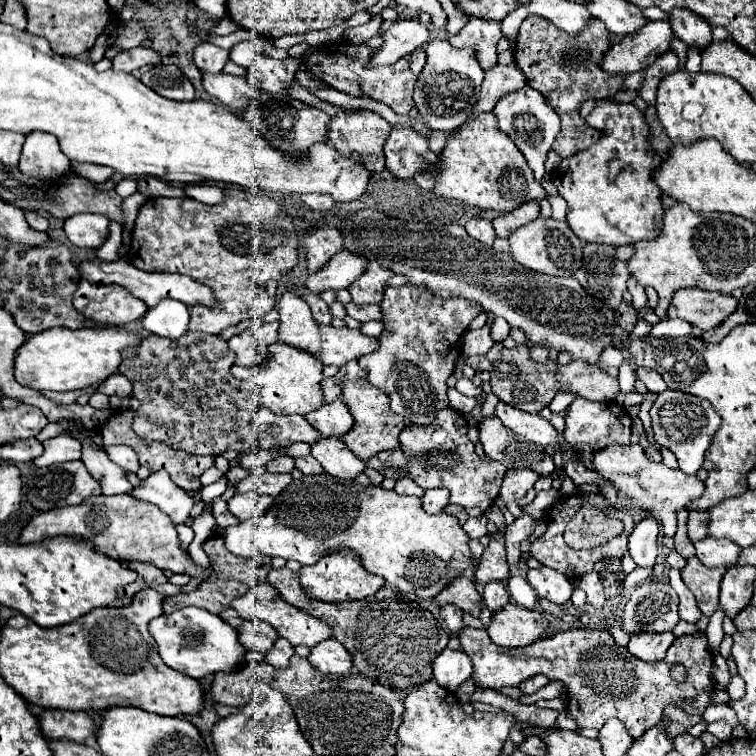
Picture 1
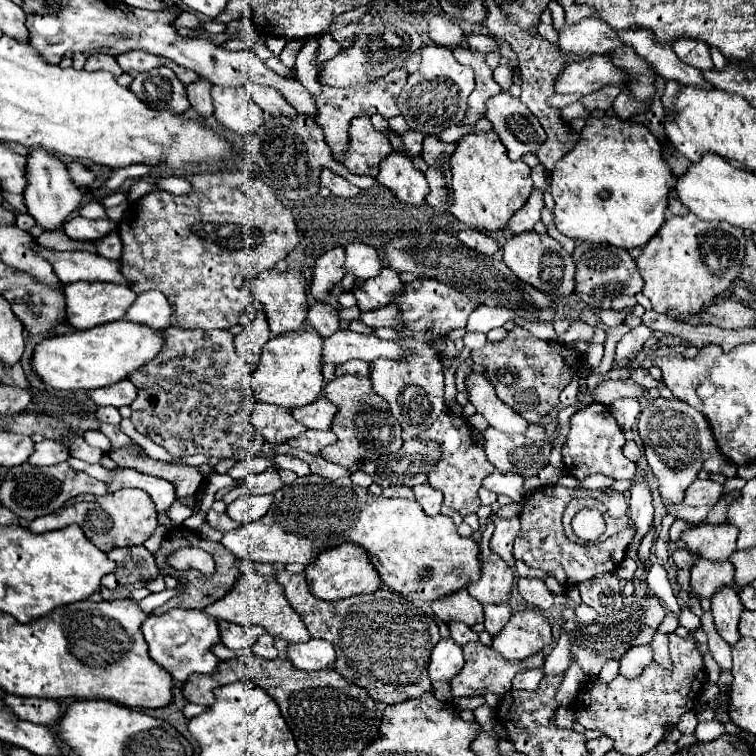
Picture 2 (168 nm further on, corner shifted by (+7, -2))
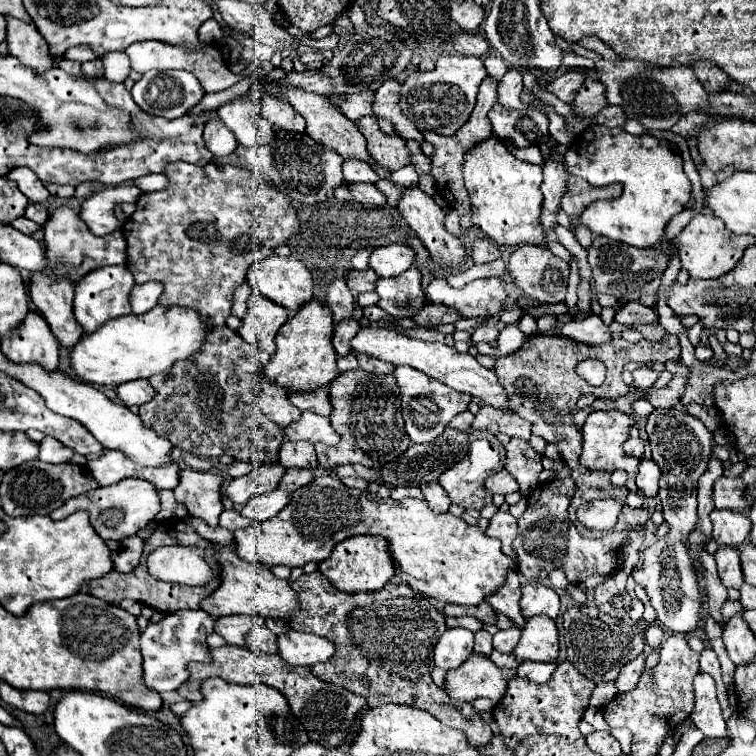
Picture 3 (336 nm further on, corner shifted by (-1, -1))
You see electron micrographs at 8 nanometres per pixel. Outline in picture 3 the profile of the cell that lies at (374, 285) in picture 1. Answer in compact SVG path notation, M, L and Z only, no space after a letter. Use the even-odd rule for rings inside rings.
M415 266L397 278L379 278L377 294L381 296L377 306L393 318L413 318L427 304L421 272Z

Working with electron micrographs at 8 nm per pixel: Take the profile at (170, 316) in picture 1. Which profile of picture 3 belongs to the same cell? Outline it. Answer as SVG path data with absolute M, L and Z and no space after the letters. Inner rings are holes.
M155 280L135 284L129 294L129 304L131 304L133 314L145 314L147 310L151 310L157 304L161 292L163 292L163 286L161 282L155 282Z

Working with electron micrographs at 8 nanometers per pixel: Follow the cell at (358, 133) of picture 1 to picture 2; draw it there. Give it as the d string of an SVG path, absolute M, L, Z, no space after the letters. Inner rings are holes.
M355 117L349 127L349 143L343 151L343 165L357 175L375 177L379 173L379 163L389 155L391 143L383 131L377 131L371 119Z

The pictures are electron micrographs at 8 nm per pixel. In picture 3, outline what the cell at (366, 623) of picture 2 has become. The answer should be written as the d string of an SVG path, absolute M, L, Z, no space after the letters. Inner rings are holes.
M319 570L301 574L289 586L299 594L299 607L292 613L289 626L313 632L335 644L335 654L329 662L309 668L319 680L363 696L367 708L395 702L427 710L443 724L463 730L475 748L489 742L493 732L481 714L471 704L449 698L431 680L433 646L447 630L445 616L433 598L413 592L401 580L391 580L377 592L347 594L337 590Z

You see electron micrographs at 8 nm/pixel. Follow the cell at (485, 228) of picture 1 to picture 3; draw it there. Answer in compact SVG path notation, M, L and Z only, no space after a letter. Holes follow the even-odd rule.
M479 238L473 242L473 250L471 250L471 256L475 260L475 264L485 264L485 262L493 262L501 256L499 248L495 242L487 240L487 238Z

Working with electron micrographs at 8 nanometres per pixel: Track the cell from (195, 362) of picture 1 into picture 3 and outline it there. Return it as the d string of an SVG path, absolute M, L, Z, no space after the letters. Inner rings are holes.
M227 326L213 328L207 336L203 352L195 354L193 358L187 358L185 362L177 362L169 372L155 374L149 378L151 386L157 390L155 398L139 408L139 416L145 422L145 426L157 430L163 438L169 438L169 442L185 452L205 456L205 458L219 458L223 454L233 456L235 460L245 460L253 464L275 464L279 460L279 448L283 442L283 430L263 416L255 406L255 388L253 374L259 370L257 362L257 350L245 342L235 330Z

